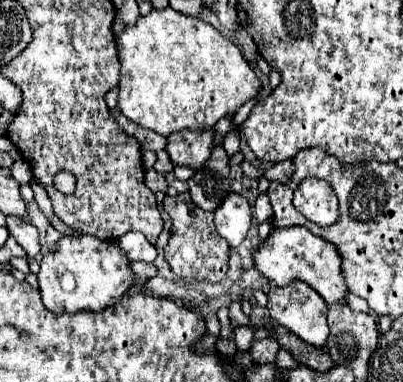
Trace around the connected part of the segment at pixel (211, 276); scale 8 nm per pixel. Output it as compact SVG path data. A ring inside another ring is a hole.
M180 193L176 197L166 195L164 209L168 211L172 221L171 236L168 245L164 247L166 263L170 265L172 273L176 277L188 279L188 281L202 281L202 283L218 283L226 277L228 269L228 253L230 247L226 239L222 239L212 223L212 213L198 209L188 193Z

